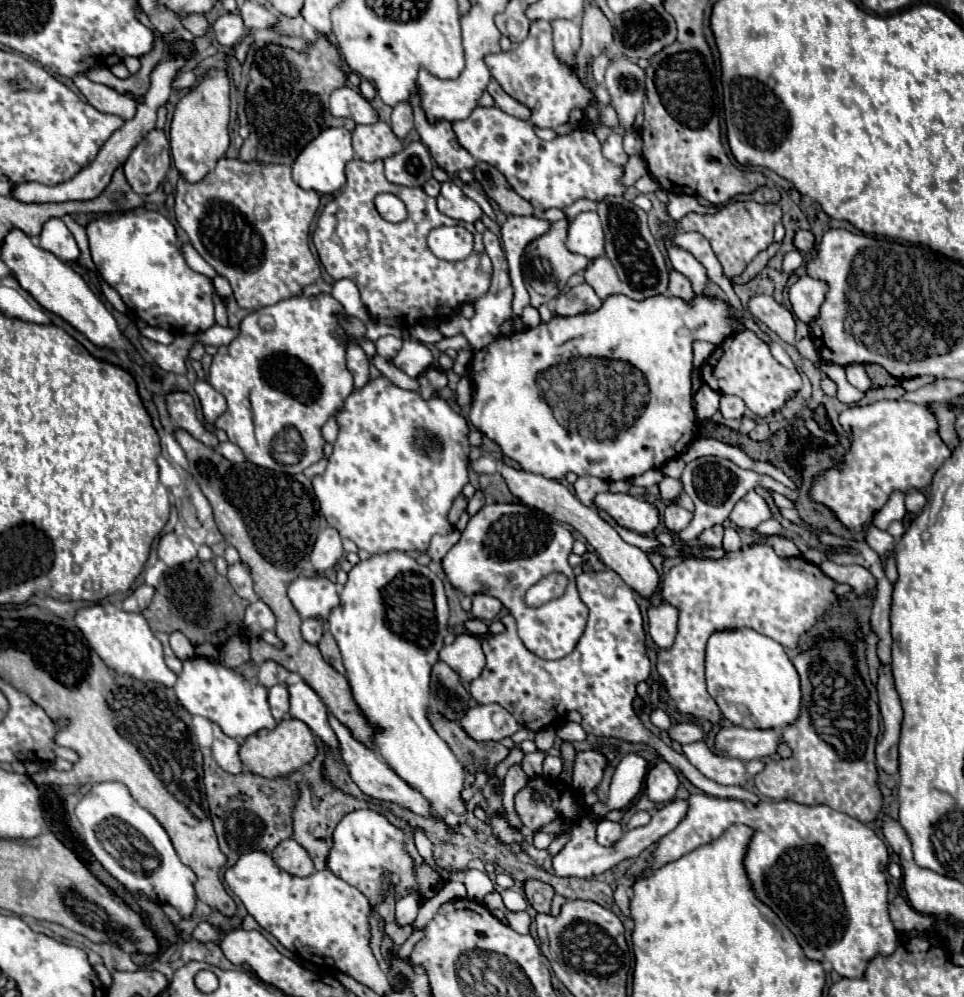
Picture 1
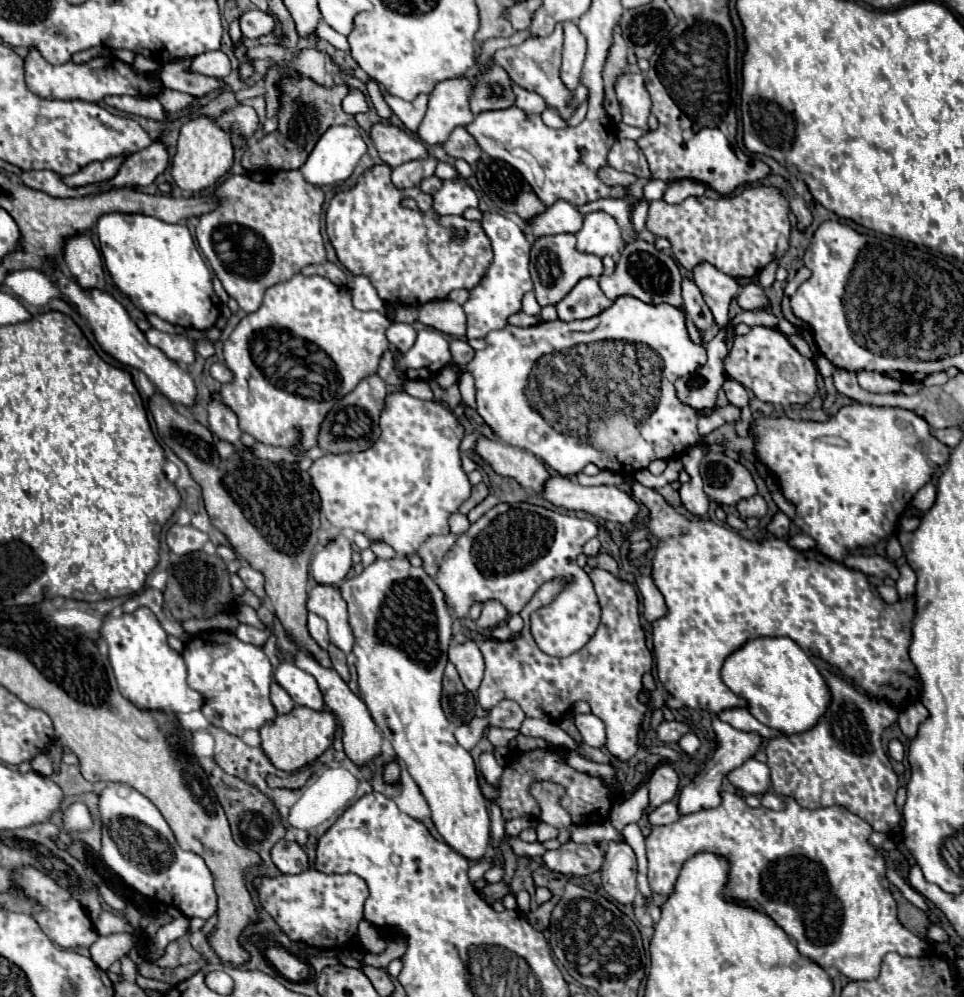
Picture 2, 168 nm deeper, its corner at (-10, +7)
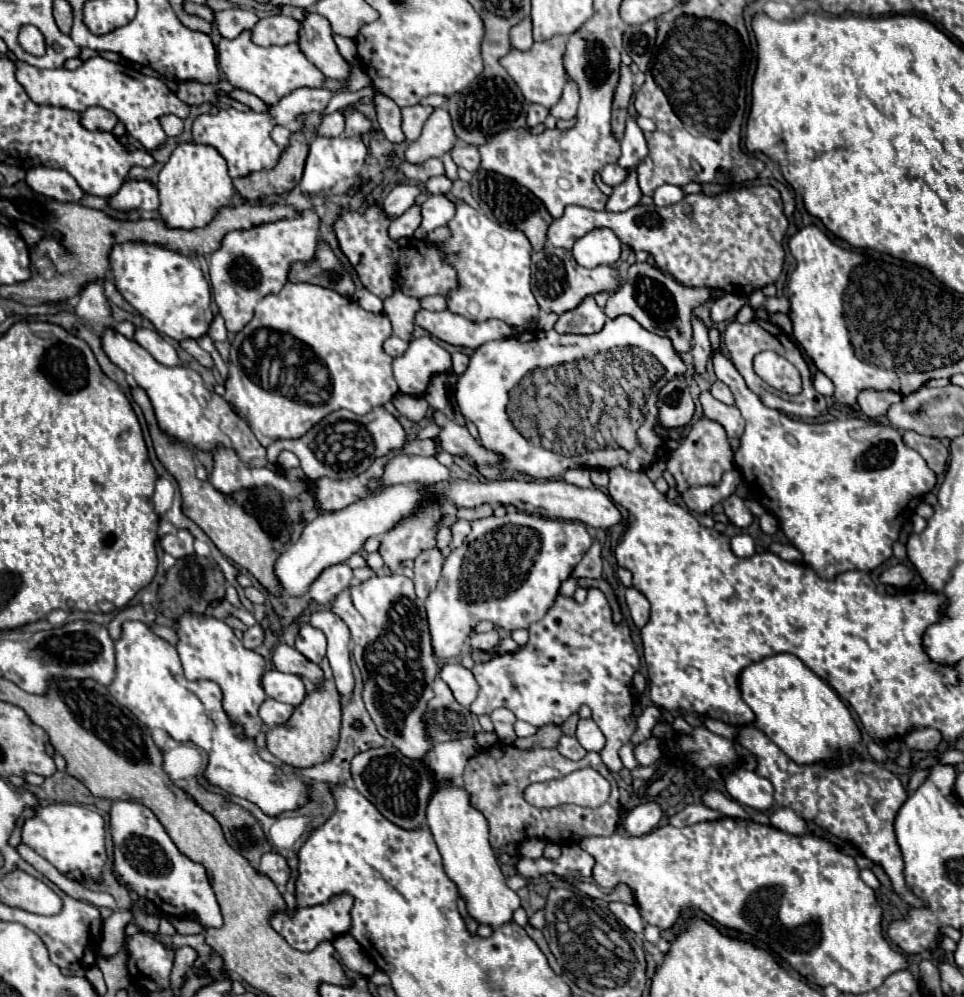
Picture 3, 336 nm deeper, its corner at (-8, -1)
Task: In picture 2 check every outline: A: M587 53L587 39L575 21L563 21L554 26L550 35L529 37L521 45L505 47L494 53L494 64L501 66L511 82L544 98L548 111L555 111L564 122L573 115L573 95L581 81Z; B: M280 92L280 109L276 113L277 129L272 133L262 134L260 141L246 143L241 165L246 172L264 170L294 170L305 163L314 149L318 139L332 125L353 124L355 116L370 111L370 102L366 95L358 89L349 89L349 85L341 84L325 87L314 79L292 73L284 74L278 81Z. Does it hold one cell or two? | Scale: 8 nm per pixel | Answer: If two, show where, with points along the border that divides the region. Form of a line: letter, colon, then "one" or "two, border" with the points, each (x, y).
A: two, border (561, 24), (562, 50), (560, 53), (559, 77), (568, 88), (574, 90)
B: two, border (349, 89), (341, 99), (340, 107), (345, 112), (355, 115)

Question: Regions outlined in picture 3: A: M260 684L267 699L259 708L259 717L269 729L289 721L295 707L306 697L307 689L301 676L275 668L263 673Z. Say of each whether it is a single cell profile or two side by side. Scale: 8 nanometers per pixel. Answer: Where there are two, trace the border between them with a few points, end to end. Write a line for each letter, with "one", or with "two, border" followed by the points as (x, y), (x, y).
A: two, border (267, 697), (286, 702), (294, 708)

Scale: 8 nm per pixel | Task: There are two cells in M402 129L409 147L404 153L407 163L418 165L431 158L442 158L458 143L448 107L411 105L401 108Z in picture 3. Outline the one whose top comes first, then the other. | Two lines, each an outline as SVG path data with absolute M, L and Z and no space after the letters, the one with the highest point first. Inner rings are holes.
M411 105L401 108L402 112L402 129L406 140L409 142L417 141L426 124L428 117L432 115L434 107L425 105Z
M441 105L428 117L417 141L408 143L404 160L418 165L431 158L442 158L457 143L448 107Z

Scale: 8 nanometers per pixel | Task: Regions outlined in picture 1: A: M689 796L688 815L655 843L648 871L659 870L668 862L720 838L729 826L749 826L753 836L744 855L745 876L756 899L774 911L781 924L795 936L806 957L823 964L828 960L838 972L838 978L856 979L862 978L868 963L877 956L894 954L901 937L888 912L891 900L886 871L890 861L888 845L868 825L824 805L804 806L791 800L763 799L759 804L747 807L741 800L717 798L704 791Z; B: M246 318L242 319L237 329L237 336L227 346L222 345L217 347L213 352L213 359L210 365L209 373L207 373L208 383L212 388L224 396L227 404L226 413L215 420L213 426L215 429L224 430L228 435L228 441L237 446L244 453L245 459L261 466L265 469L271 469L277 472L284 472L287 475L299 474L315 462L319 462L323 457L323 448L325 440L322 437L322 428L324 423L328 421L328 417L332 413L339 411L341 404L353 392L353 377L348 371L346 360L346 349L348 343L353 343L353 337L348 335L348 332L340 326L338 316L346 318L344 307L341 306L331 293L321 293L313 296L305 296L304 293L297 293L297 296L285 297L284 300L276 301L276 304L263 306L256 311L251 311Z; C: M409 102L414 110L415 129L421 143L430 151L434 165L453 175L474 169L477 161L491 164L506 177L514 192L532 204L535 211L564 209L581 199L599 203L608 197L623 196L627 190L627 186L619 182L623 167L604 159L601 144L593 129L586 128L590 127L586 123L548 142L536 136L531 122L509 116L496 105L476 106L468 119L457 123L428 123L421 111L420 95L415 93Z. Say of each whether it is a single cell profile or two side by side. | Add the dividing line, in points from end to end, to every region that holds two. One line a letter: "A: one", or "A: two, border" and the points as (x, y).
A: one
B: one
C: two, border (453, 123), (452, 128), (457, 141), (477, 160)

